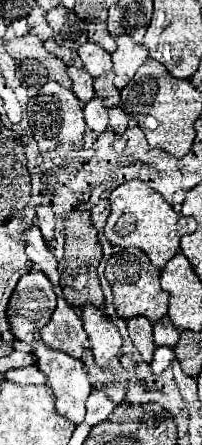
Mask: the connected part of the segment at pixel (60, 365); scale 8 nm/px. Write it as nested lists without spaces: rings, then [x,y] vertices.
[[[35,340],[35,346],[33,346],[33,356],[37,356],[37,368],[47,376],[49,380],[49,386],[53,388],[55,392],[55,398],[57,398],[57,412],[65,418],[69,418],[73,424],[81,424],[83,418],[85,418],[85,402],[93,390],[89,378],[87,378],[87,370],[83,366],[81,360],[69,356],[69,354],[63,354],[63,352],[57,352],[57,350],[51,350],[43,344],[43,340]]]

